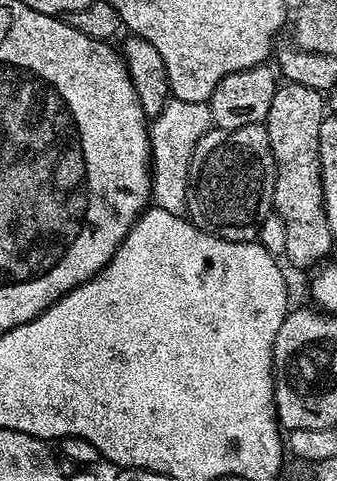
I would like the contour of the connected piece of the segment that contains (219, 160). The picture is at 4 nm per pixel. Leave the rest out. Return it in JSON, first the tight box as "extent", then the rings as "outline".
{"extent":[187,124,275,241],"outline":[[[263,124],[240,128],[212,127],[189,162],[187,211],[192,224],[224,240],[254,241],[258,224],[273,212],[275,202],[275,163],[269,146],[269,134]]]}

